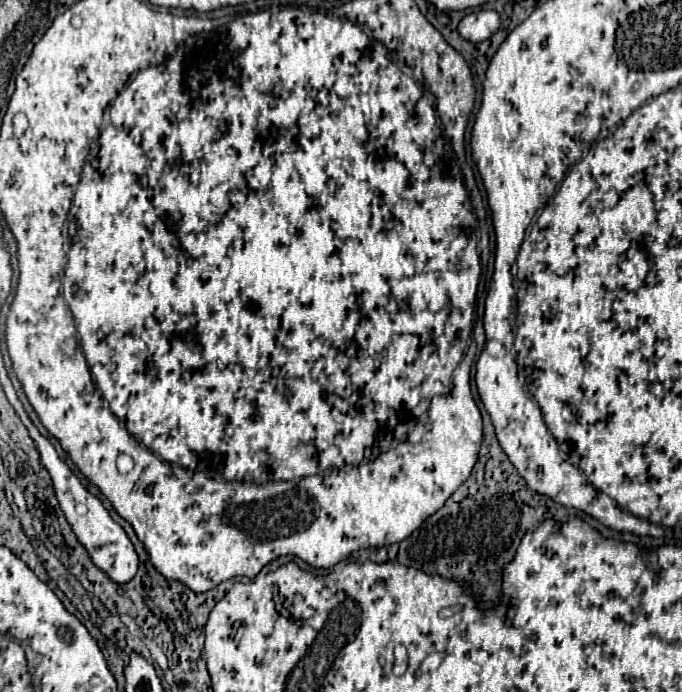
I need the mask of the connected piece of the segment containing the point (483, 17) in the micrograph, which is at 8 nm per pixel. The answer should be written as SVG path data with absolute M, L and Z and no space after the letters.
M482 9L478 13L470 13L466 15L460 25L458 25L458 33L472 43L480 43L490 39L500 27L500 19L496 11L490 9Z

